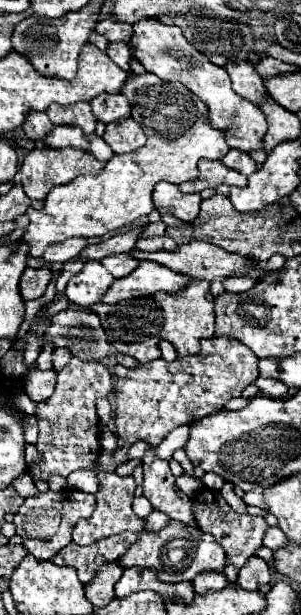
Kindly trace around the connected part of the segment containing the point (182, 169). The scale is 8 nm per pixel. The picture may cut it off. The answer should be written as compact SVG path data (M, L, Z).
M143 73L137 77L131 75L131 83L127 83L121 93L131 103L131 117L139 121L147 135L145 147L135 153L113 155L101 175L79 175L71 183L55 187L47 195L43 211L27 211L31 223L21 241L31 247L31 257L37 259L43 255L51 243L71 237L103 237L113 229L149 215L153 211L151 193L159 181L177 185L193 181L197 177L199 159L221 159L229 151L225 133L215 129L209 121L207 105L187 91L185 85Z

